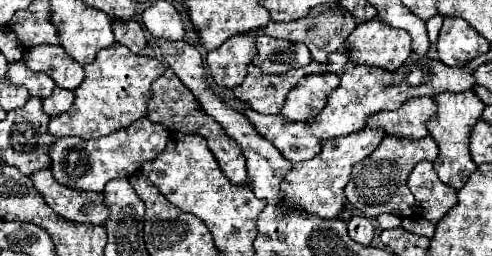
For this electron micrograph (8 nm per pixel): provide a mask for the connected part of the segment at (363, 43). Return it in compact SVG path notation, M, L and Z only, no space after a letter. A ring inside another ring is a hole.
M378 19L360 23L350 33L348 47L352 49L352 61L384 67L388 71L398 69L412 53L410 33Z

